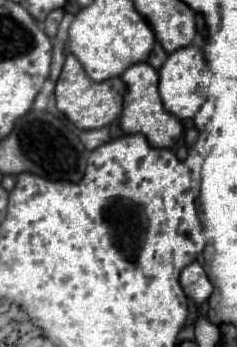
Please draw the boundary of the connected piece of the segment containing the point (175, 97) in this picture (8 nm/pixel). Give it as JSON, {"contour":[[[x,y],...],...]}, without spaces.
{"contour":[[[186,46],[186,48],[180,48],[180,50],[172,52],[166,58],[166,62],[164,62],[164,66],[160,68],[158,74],[160,74],[158,90],[160,90],[164,110],[168,114],[176,116],[178,120],[194,118],[194,114],[206,102],[206,90],[208,90],[208,84],[210,84],[210,70],[206,66],[202,50],[196,48],[196,46]]]}

